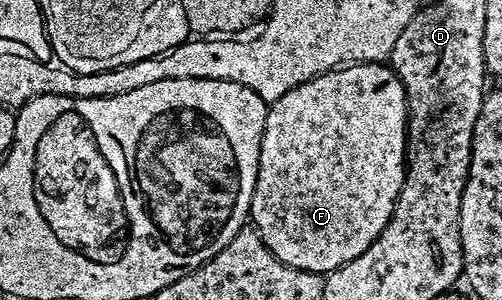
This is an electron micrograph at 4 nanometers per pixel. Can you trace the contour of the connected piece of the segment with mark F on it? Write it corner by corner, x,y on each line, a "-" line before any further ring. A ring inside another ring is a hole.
355,62
316,75
312,80
284,92
280,100
269,103
264,124
264,136
258,161
256,188
250,201
250,217
253,229
268,244
268,248
284,264
297,270
307,270
323,276
330,271
356,260
373,242
388,224
394,211
396,200
400,196
400,188
406,175
406,93
404,84
399,80
389,65
380,62

